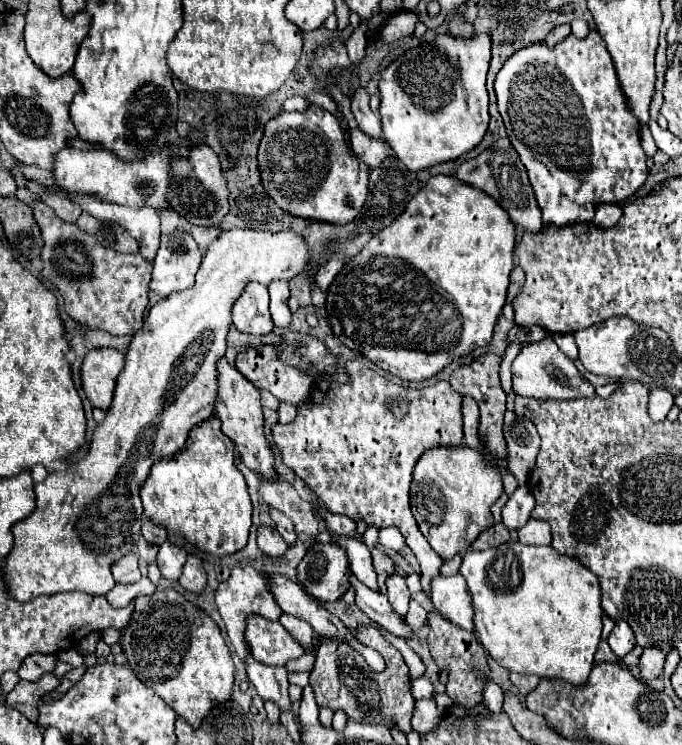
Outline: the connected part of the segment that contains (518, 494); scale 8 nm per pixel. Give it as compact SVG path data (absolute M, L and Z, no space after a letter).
M518 486L502 510L502 522L508 526L508 530L520 530L520 526L524 526L526 520L530 518L532 510L534 496L526 486Z

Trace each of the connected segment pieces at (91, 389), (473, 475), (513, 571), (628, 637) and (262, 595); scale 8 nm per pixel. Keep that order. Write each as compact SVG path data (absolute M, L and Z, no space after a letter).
M98 348L90 350L82 360L80 378L82 388L88 400L102 410L108 410L112 404L112 394L116 386L116 376L124 368L124 354L116 348Z
M434 446L434 450L426 450L422 458L418 458L414 466L414 478L410 484L410 508L420 526L420 532L426 536L430 546L444 558L450 560L454 554L464 552L476 540L476 536L494 524L490 514L490 506L502 494L502 476L500 470L486 462L484 454L468 448L468 446Z
M510 540L490 550L464 552L460 574L468 582L474 606L474 626L480 642L500 666L518 674L562 678L574 686L586 684L602 634L602 594L592 570L584 568L574 558L558 554L552 546L526 546Z
M616 620L610 636L608 636L608 644L614 650L614 654L618 658L624 658L632 648L634 648L634 632L630 630L630 626L622 620Z
M236 566L232 568L232 574L228 580L220 582L218 590L216 590L216 604L218 604L218 610L220 610L220 616L226 624L226 630L228 630L228 636L232 640L232 646L240 659L244 662L247 650L244 640L244 628L246 628L246 616L248 614L258 614L258 616L264 616L268 620L278 620L282 610L280 606L276 606L270 590L266 588L266 578L262 572L256 572L252 566Z

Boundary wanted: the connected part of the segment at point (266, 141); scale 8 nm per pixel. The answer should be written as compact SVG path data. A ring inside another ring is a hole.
M320 106L306 112L280 112L266 124L258 150L262 184L286 212L334 224L352 222L368 194L368 166L356 162L346 132Z

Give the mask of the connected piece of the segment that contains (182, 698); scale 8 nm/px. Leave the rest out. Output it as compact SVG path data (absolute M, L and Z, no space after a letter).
M174 588L156 590L150 596L136 596L134 598L134 614L130 620L130 626L122 632L120 646L124 650L124 656L134 670L136 678L154 690L164 702L182 718L186 718L194 728L200 726L202 718L220 702L228 700L232 694L234 684L234 662L230 658L230 650L220 634L218 624L200 608L196 608L190 600L186 600L180 592Z

